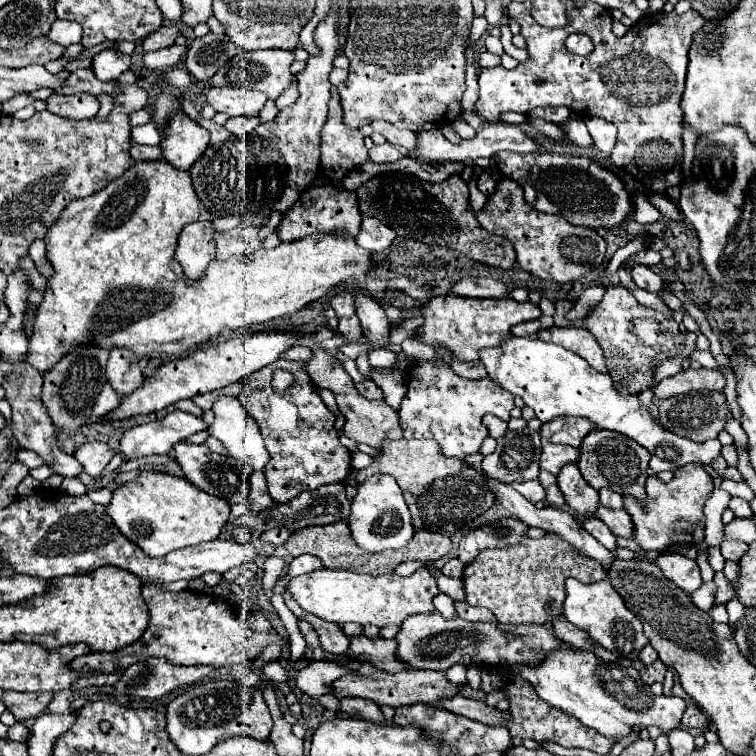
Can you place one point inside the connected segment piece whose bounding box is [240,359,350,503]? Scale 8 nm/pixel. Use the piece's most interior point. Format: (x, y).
(305, 453)

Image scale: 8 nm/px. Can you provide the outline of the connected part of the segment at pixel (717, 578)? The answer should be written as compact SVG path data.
M716 571L714 573L714 583L716 583L716 587L718 587L718 591L716 591L716 599L714 599L714 607L716 605L726 605L730 599L734 599L734 587L732 587L732 583L724 577L724 573L722 571Z

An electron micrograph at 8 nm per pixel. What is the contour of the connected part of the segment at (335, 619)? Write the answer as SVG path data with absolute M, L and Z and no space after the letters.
M420 567L410 577L400 577L396 573L388 575L358 575L352 571L332 571L318 569L308 575L298 575L288 583L292 597L298 605L314 613L324 621L332 621L336 625L344 623L360 623L360 625L400 625L408 615L414 613L434 613L432 599L438 595L438 587L434 577L426 567Z

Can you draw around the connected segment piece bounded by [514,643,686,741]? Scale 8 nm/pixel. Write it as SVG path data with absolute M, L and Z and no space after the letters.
M560 643L556 649L548 651L540 665L516 665L514 673L528 681L540 699L616 741L628 737L634 725L640 729L658 725L664 733L670 733L680 725L686 709L682 697L654 697L648 685L636 681L638 671L634 667L606 663L592 651L578 649L570 643Z

